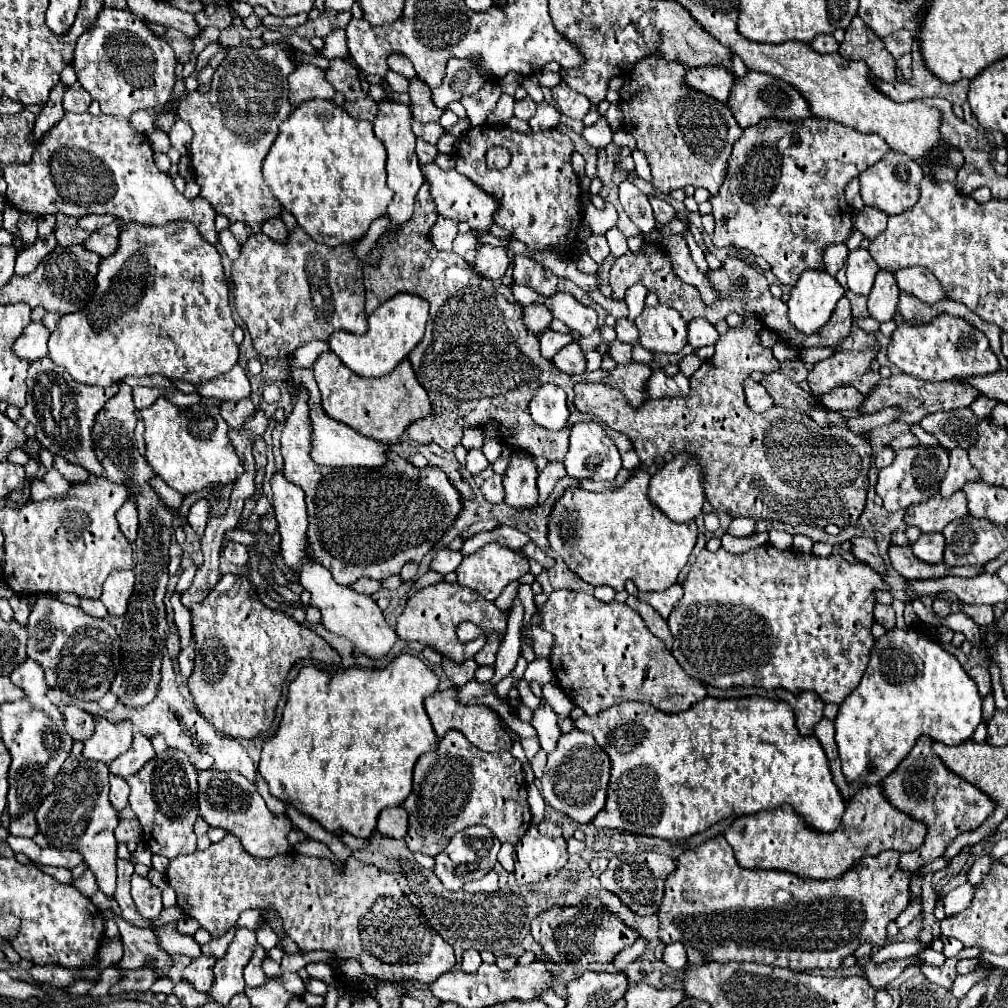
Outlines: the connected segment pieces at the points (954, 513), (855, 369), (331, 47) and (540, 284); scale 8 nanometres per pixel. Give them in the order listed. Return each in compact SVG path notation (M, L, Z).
M956 491L950 499L944 499L942 495L934 495L926 503L910 505L906 509L904 521L908 525L918 527L922 533L934 533L934 531L942 531L950 521L966 517L966 513L968 513L966 495L964 491Z
M878 347L866 351L836 351L836 355L814 363L808 373L810 389L818 389L818 393L830 393L836 387L850 385L854 379L870 371L876 349Z
M338 29L338 31L334 31L334 33L330 33L328 37L326 37L326 43L324 43L324 49L320 51L322 53L322 57L326 57L328 61L332 61L332 59L348 59L348 55L350 55L350 51L348 51L348 41L346 41L346 31L344 29Z
M516 255L514 259L514 281L520 285L528 285L544 297L552 297L552 293L558 291L558 277L524 255Z

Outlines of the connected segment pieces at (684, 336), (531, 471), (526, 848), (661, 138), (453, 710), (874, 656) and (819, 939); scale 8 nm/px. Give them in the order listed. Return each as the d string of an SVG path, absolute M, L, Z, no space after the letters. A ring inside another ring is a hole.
M658 303L656 307L646 307L636 319L640 331L640 345L648 351L678 353L688 343L688 323L682 315Z
M510 457L510 467L504 473L506 503L516 507L516 509L534 507L538 503L536 477L538 477L536 459L532 459L532 457L526 457L526 459Z
M550 821L530 825L514 849L514 875L518 885L548 881L568 863L566 841L560 827Z
M660 53L640 59L620 89L622 129L632 133L636 147L648 159L652 187L668 195L686 185L704 187L716 195L724 177L732 145L742 127L726 103L692 89L686 83L686 67L680 61L666 61Z
M448 689L448 691L438 691L434 695L430 695L424 701L426 713L434 725L434 731L438 735L438 739L442 739L446 735L446 731L450 729L458 729L466 735L466 739L476 745L482 751L510 751L512 749L512 739L508 735L508 731L502 727L500 715L484 705L464 705L458 701L458 689Z
M908 627L894 629L894 635L876 641L858 687L840 703L834 723L836 745L840 749L842 773L846 775L846 781L860 779L864 783L882 783L910 753L920 735L930 735L934 741L942 741L946 745L958 745L970 739L978 727L982 719L982 699L974 679L952 653L944 651L936 639L924 635L924 631Z
M716 835L714 839L708 839L696 849L684 851L678 857L676 871L666 879L662 905L658 909L658 937L664 943L684 943L688 961L692 963L756 961L774 967L788 967L792 971L838 969L842 959L852 955L862 943L884 947L888 941L886 925L908 907L912 873L898 869L898 859L900 853L888 849L876 857L856 861L852 869L838 879L816 881L784 871L744 869L738 865L728 841L722 835Z

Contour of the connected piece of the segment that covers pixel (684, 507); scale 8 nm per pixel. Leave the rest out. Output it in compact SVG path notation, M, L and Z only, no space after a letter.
M678 453L666 467L650 479L650 501L656 503L658 509L662 509L672 521L686 523L690 519L696 519L702 513L702 505L706 501L704 495L704 465L688 453Z

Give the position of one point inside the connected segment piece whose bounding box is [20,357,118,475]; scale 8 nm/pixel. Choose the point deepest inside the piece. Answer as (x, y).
(63, 411)

